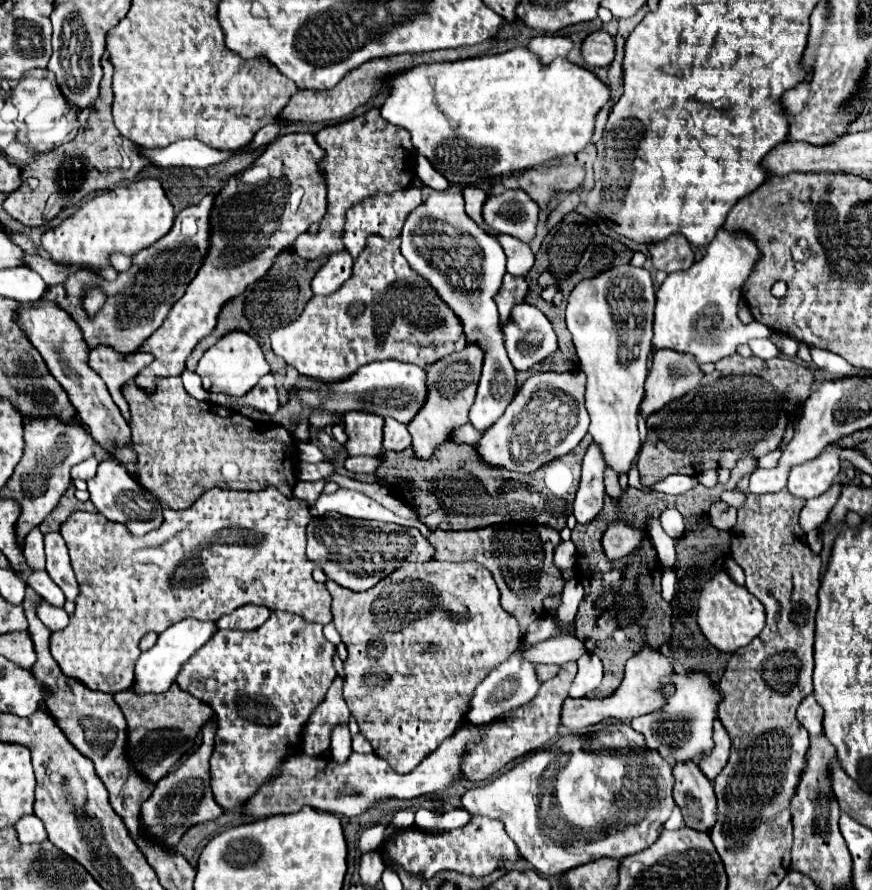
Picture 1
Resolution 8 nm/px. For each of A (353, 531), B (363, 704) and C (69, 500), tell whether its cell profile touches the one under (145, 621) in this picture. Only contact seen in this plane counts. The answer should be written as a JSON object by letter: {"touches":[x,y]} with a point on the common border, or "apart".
{"A":{"touches":[306,545]},"B":{"touches":[331,601]},"C":{"touches":[79,511]}}

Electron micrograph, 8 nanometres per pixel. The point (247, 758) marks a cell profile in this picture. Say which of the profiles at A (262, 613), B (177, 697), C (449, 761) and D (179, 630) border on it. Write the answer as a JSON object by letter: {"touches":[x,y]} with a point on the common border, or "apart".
{"A":{"touches":[246,629]},"B":{"touches":[196,698]},"C":{"touches":[273,777]},"D":{"touches":[193,654]}}

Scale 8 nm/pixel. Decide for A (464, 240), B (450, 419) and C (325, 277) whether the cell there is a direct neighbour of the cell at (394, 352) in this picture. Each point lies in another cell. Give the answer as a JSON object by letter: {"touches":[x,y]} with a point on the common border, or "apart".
{"A":{"touches":[434,289]},"B":{"touches":[447,355]},"C":{"touches":[341,285]}}

